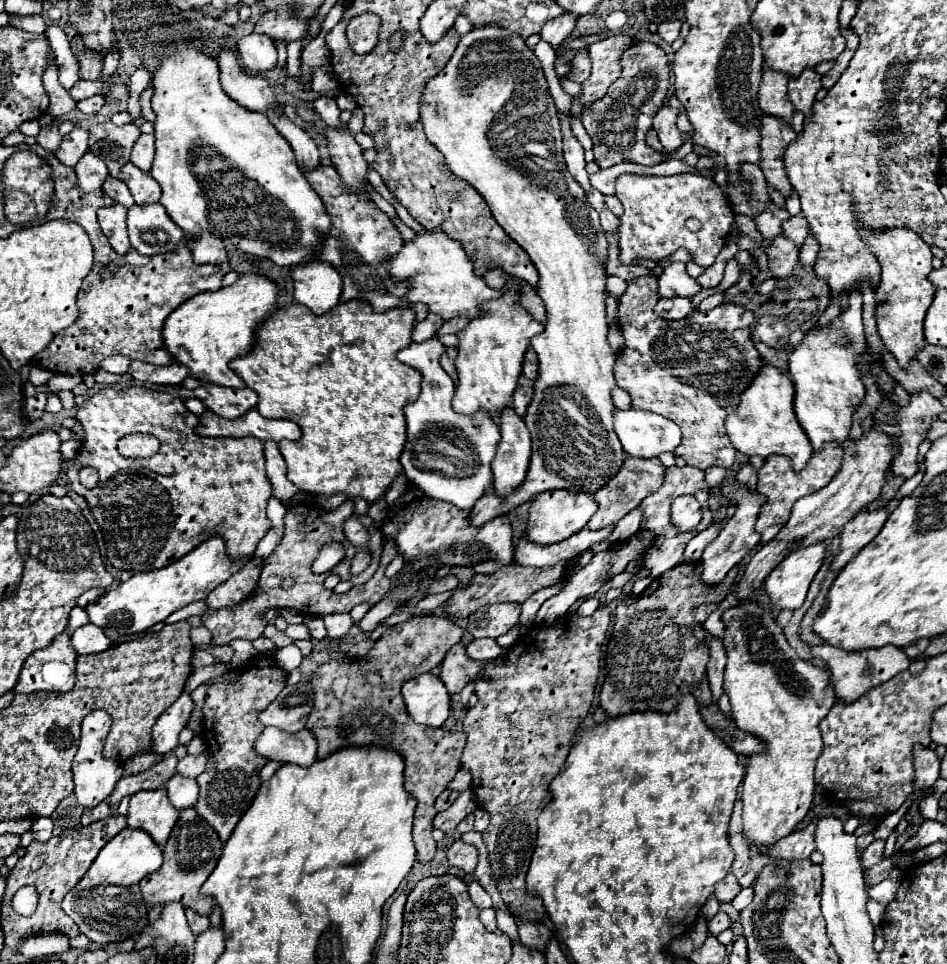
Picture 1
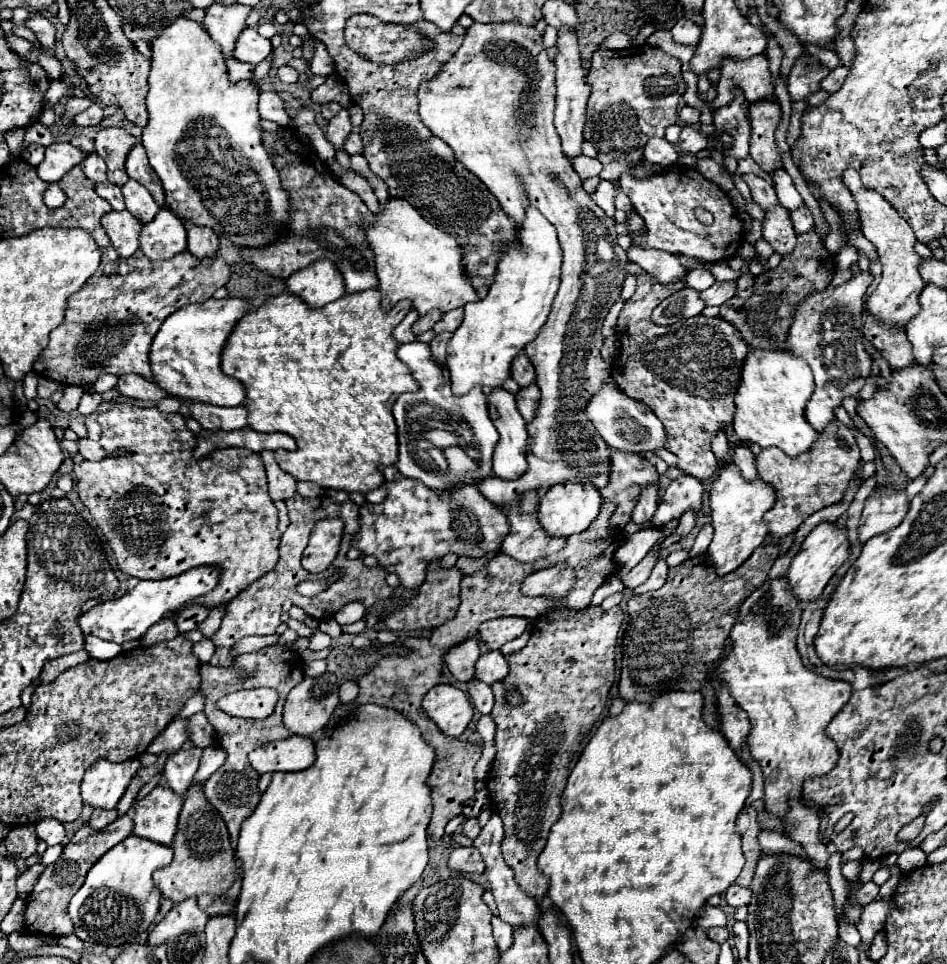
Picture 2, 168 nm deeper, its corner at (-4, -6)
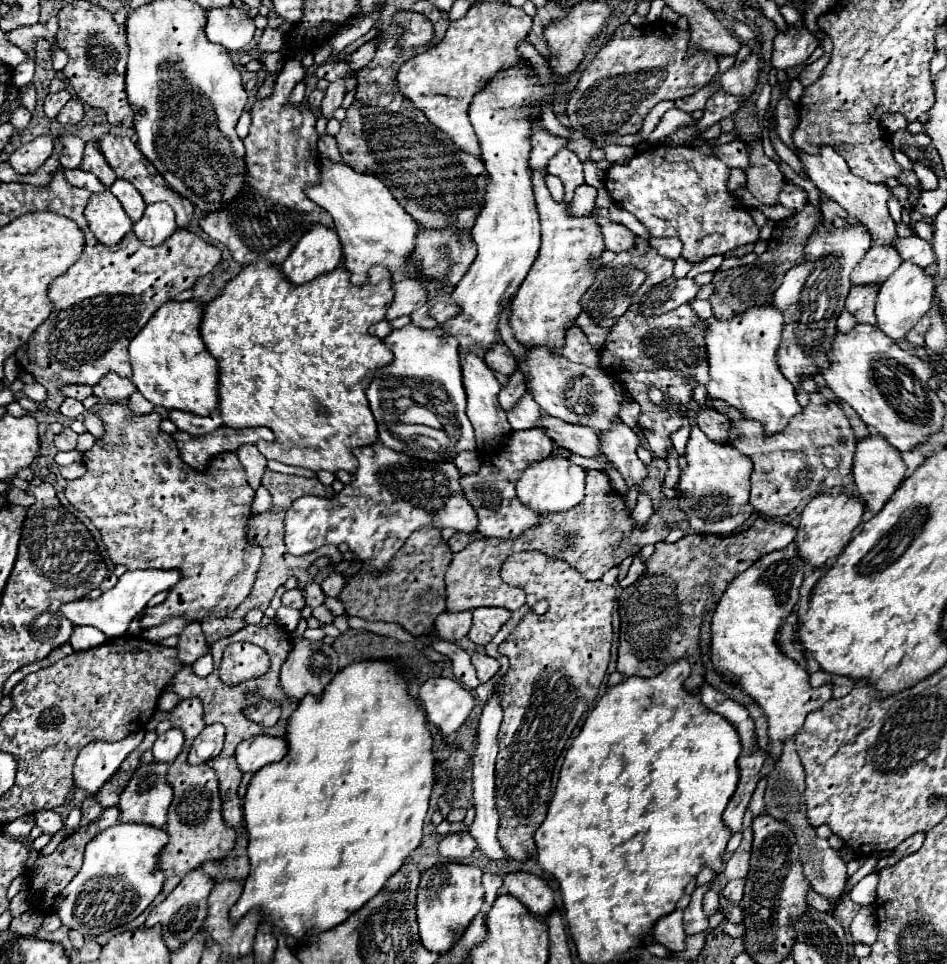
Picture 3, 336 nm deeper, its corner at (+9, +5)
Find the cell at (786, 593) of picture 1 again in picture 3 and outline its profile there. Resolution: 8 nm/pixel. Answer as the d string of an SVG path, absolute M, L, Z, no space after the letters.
M846 492L814 496L800 512L800 524L794 540L798 546L800 558L812 564L814 568L824 566L828 558L838 556L846 548L846 544L850 542L850 534L860 524L862 514L864 514L864 504L858 498L848 496Z

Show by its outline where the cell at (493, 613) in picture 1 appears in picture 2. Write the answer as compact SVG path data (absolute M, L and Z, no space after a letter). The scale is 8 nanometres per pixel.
M499 617L493 621L485 621L479 627L479 639L487 643L491 651L501 649L507 641L517 639L525 629L529 621L523 617Z

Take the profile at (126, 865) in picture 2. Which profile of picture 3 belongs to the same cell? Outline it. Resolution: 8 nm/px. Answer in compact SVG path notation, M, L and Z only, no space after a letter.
M116 824L98 834L86 844L80 872L70 880L62 894L54 898L52 910L66 928L78 930L84 936L98 936L128 924L142 914L162 890L166 878L158 872L156 856L166 840L168 836L162 828L150 828L146 824Z

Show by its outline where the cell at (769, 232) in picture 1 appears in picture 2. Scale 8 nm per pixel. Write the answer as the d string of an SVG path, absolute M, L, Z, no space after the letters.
M749 173L743 175L743 181L749 185L751 189L751 197L755 203L759 203L765 211L777 203L777 195L775 195L775 187L771 183L767 183L765 179L757 177L757 175Z

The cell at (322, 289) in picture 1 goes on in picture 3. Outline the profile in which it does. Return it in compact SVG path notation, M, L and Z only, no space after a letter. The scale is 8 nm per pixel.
M314 226L300 238L280 268L292 284L308 284L310 280L338 268L340 258L342 248L338 236L328 228Z

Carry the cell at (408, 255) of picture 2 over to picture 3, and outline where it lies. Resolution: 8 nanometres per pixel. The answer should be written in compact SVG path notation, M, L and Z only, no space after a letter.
M320 160L320 184L308 188L306 194L334 218L346 268L352 274L352 284L364 286L368 282L370 268L374 266L384 266L390 274L400 272L406 278L424 282L418 270L418 260L414 258L420 224L414 222L414 218L398 204L392 192L388 192L382 180L378 180L372 172L362 174L352 170L348 164Z

